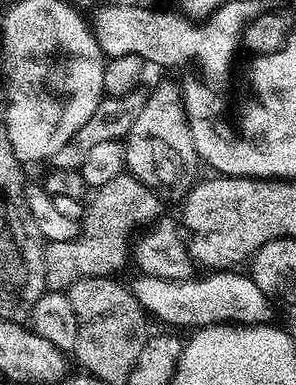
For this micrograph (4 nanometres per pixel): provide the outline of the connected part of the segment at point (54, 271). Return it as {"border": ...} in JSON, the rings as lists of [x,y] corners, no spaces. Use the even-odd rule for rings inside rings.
{"border":[[[128,172],[114,176],[109,183],[99,187],[98,194],[108,198],[104,202],[104,231],[101,234],[85,233],[74,240],[58,240],[45,245],[45,284],[47,289],[52,292],[64,292],[78,280],[83,278],[106,278],[115,275],[117,273],[115,270],[122,269],[127,262],[129,264],[130,247],[133,245],[138,232],[151,227],[161,217],[160,198],[155,192],[157,191],[151,185],[140,182],[139,179]]]}

